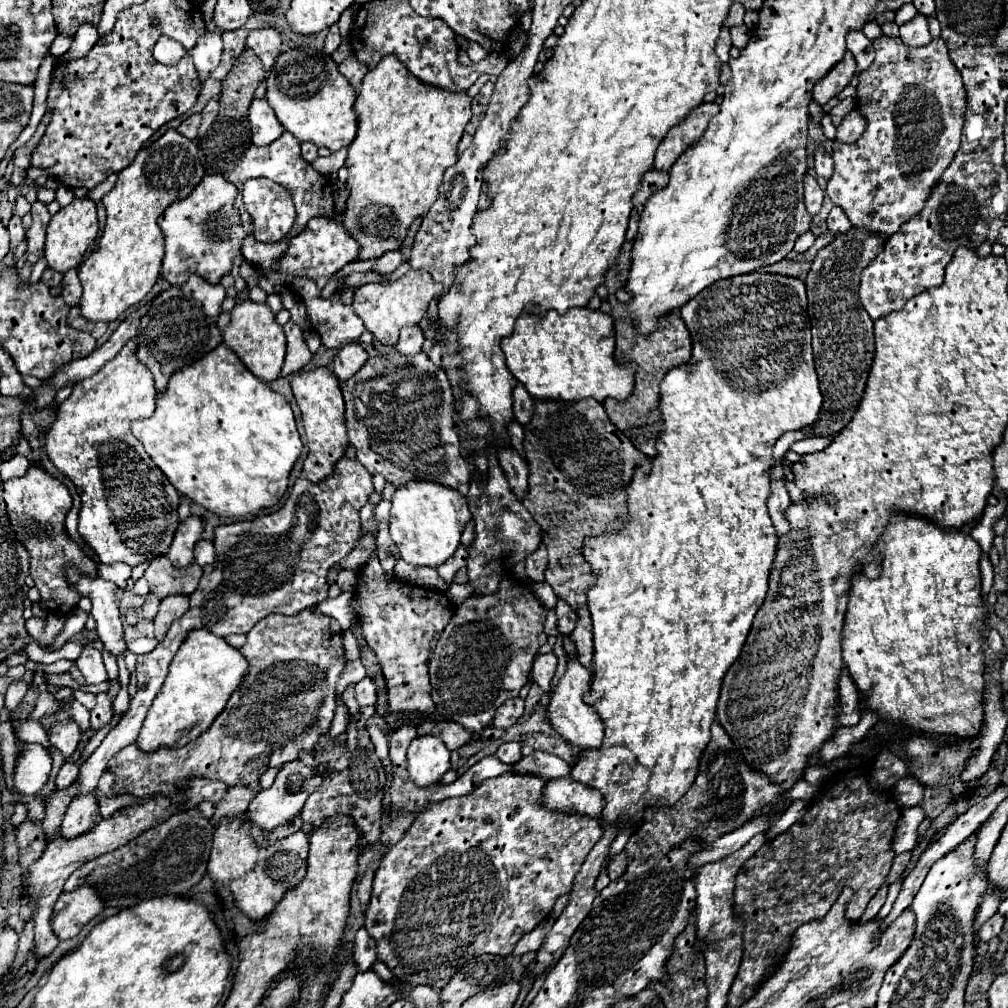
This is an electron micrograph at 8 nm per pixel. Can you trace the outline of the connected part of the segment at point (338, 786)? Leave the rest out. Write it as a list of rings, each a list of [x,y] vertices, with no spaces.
[[[322,734],[316,748],[314,748],[314,758],[318,760],[318,772],[322,772],[322,784],[310,794],[302,808],[302,830],[310,832],[312,828],[320,826],[326,818],[344,814],[352,816],[356,820],[356,826],[364,834],[364,838],[372,844],[374,852],[382,850],[380,842],[380,822],[382,822],[382,800],[384,800],[384,790],[388,784],[386,772],[382,762],[368,752],[366,748],[354,748],[348,750],[346,742],[338,744],[332,736]]]

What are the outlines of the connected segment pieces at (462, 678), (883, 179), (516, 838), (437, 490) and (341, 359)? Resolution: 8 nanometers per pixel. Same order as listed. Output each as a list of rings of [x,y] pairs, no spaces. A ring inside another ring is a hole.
[[[502,578],[496,594],[472,594],[464,604],[458,608],[450,624],[444,628],[434,656],[446,656],[438,662],[438,668],[432,670],[432,702],[440,716],[446,720],[462,724],[470,732],[480,732],[482,728],[490,726],[494,720],[496,710],[510,698],[518,696],[522,686],[530,678],[532,662],[538,656],[542,644],[546,644],[546,634],[542,630],[548,610],[544,604],[532,594],[532,590],[512,578]]]
[[[882,36],[874,40],[874,50],[876,58],[868,70],[860,72],[858,94],[854,98],[868,126],[852,144],[834,142],[834,176],[828,182],[826,194],[846,212],[856,228],[866,228],[872,234],[888,238],[896,234],[904,222],[922,212],[932,188],[956,156],[966,114],[966,90],[958,68],[950,64],[948,48],[942,38],[932,40],[926,48],[906,48],[900,38]]]
[[[504,772],[496,778],[484,780],[484,784],[474,788],[474,792],[468,796],[446,798],[438,804],[430,804],[426,812],[418,814],[416,822],[408,828],[406,836],[384,854],[384,858],[380,860],[380,868],[376,870],[376,876],[374,876],[372,900],[370,900],[370,908],[366,912],[366,930],[378,944],[378,958],[392,970],[392,974],[396,978],[400,978],[402,982],[412,984],[412,986],[424,984],[424,986],[432,986],[432,988],[440,990],[442,984],[448,982],[446,974],[450,972],[450,962],[470,960],[470,958],[476,958],[482,954],[498,954],[498,956],[512,954],[518,940],[524,934],[532,932],[550,914],[558,896],[570,892],[572,880],[578,874],[578,868],[582,866],[590,848],[594,848],[594,844],[602,838],[604,828],[596,818],[588,818],[588,816],[580,816],[580,814],[558,814],[558,812],[546,810],[540,802],[542,788],[544,788],[542,778],[520,776],[514,772]]]
[[[408,482],[392,498],[390,536],[396,542],[402,560],[414,566],[438,568],[460,546],[464,526],[472,520],[468,498],[454,488],[436,482]]]
[[[346,344],[334,358],[332,370],[340,380],[352,378],[368,360],[368,352],[360,344]]]

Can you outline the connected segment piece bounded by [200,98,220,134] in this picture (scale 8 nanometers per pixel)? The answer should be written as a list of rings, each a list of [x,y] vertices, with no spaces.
[[[218,98],[210,100],[210,102],[208,102],[208,106],[206,106],[206,108],[204,108],[204,112],[202,112],[202,126],[200,126],[200,134],[204,134],[204,132],[212,126],[212,122],[214,122],[214,120],[216,120],[216,116],[218,116],[218,110],[220,110]]]

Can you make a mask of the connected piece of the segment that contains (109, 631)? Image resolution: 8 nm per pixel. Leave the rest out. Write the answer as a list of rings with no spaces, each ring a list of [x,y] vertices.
[[[66,568],[68,584],[82,596],[88,596],[92,602],[90,614],[96,618],[96,632],[104,642],[104,648],[114,656],[126,650],[126,642],[122,638],[122,620],[120,620],[120,604],[116,600],[118,586],[100,576],[90,578],[82,574],[78,568]]]

